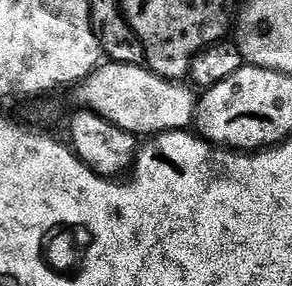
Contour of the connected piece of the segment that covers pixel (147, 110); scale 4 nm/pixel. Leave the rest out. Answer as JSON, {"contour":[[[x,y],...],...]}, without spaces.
{"contour":[[[110,60],[81,83],[80,91],[86,101],[83,103],[116,124],[116,128],[124,128],[124,132],[135,136],[153,136],[169,134],[172,130],[189,131],[195,125],[200,98],[189,85],[182,85],[186,84],[153,74],[145,65]]]}

